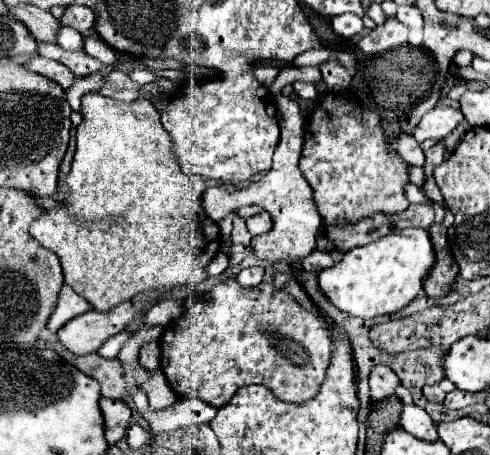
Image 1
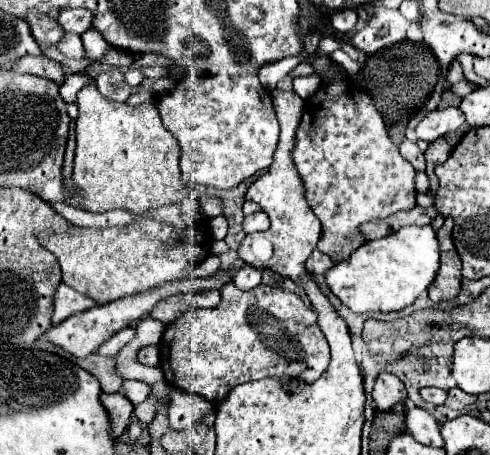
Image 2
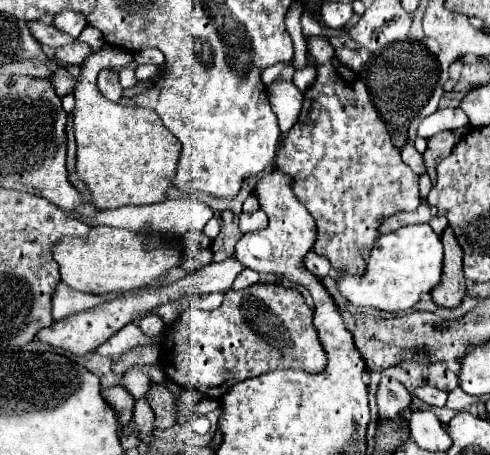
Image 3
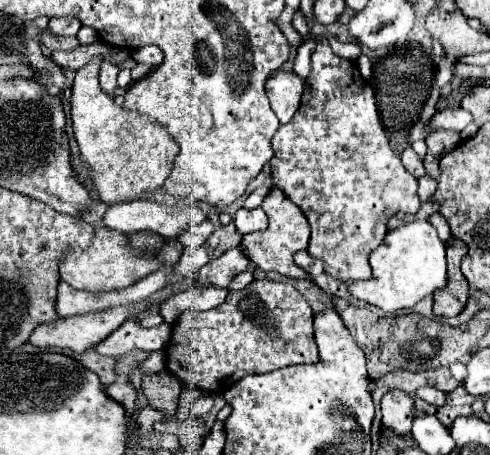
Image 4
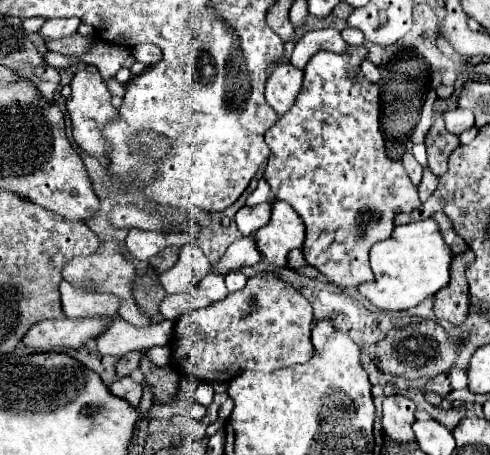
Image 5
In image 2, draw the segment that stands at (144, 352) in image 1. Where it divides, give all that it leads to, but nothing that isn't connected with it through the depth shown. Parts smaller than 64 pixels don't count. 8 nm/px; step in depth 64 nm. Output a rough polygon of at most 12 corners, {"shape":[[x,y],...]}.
{"shape":[[158,346],[138,352],[138,362],[156,368],[160,360]]}

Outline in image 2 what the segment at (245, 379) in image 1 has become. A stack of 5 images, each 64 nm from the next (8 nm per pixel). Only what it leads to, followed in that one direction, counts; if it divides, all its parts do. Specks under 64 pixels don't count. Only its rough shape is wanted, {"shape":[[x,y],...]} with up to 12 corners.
{"shape":[[224,284],[166,326],[170,386],[220,404],[312,384],[330,348],[296,294]]}

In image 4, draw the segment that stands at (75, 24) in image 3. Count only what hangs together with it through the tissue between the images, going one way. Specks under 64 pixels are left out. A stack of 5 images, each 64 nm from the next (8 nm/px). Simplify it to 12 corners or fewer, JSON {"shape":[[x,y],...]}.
{"shape":[[74,16],[52,18],[48,30],[58,36],[76,36],[82,22]]}

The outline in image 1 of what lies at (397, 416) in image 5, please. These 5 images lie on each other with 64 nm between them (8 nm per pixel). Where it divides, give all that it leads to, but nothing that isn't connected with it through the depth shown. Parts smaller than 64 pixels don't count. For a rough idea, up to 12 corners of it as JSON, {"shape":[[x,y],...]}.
{"shape":[[384,364],[372,368],[372,398],[392,396],[400,380]]}

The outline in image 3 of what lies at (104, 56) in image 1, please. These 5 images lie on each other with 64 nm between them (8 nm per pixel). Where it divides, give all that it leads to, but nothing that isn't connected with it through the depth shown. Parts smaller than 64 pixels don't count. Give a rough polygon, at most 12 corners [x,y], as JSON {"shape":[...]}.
{"shape":[[86,26],[78,40],[86,42],[92,52],[106,44],[102,32],[94,26]]}

